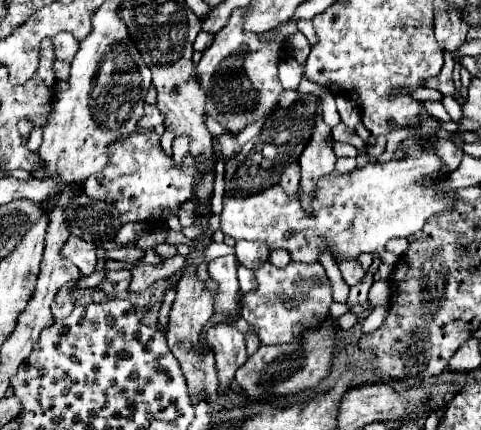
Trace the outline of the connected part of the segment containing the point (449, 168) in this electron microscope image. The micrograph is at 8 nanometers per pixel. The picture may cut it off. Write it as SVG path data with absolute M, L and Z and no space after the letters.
M430 139L430 145L434 149L434 153L442 159L444 167L440 169L440 173L452 173L458 165L460 165L460 159L462 159L462 149L450 141L450 139Z

